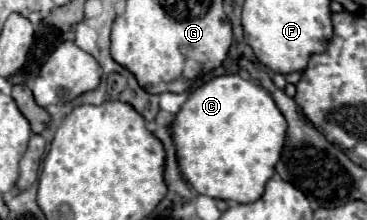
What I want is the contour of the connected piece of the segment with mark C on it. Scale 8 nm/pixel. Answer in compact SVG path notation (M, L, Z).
M221 75L197 87L183 103L173 127L183 177L197 193L235 203L253 203L263 195L285 137L287 121L273 97L259 83L241 75Z

